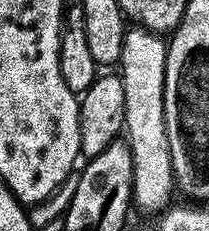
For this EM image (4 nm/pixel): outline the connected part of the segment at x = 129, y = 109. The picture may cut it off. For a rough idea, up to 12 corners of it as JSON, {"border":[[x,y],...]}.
{"border":[[128,26],[118,66],[136,208],[177,191],[162,34]]}

